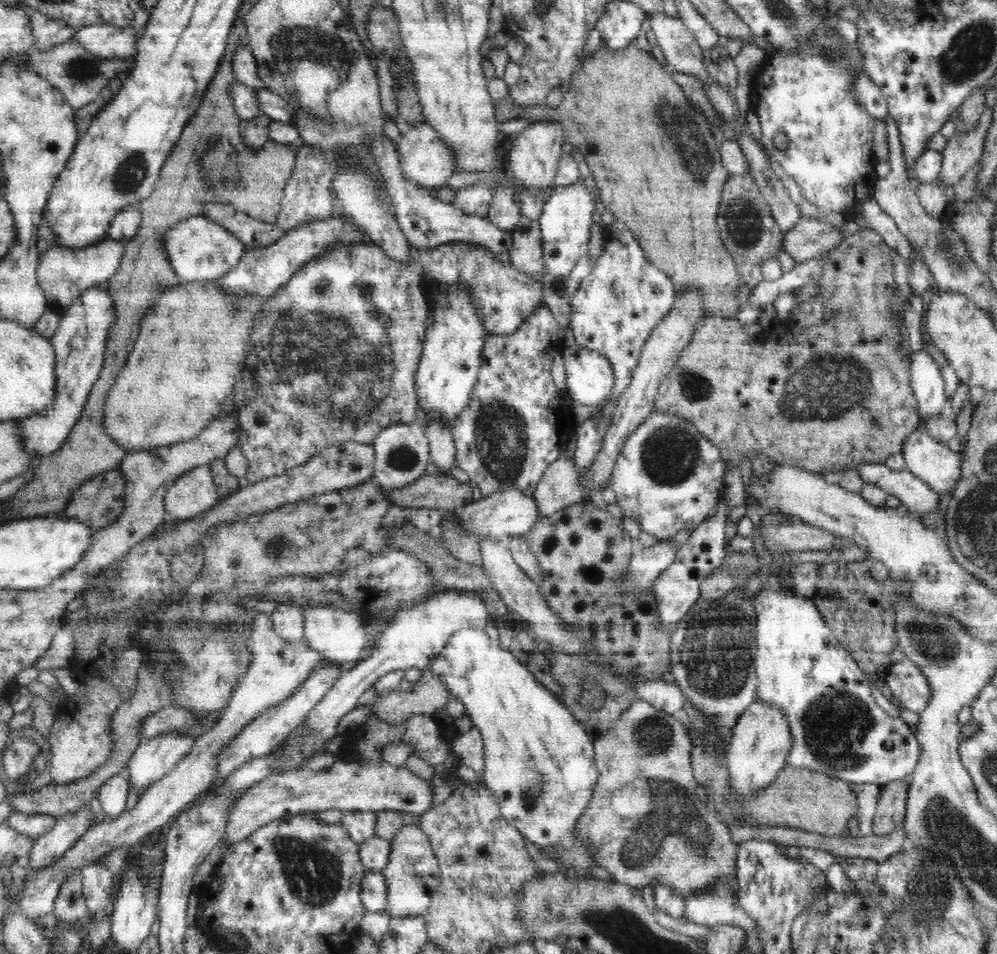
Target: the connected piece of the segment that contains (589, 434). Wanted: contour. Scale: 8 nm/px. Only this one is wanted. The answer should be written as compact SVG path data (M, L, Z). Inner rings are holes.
M588 418L582 424L576 425L574 436L577 440L577 447L573 461L580 468L581 474L584 474L588 470L588 466L596 460L602 438L600 438L593 418Z

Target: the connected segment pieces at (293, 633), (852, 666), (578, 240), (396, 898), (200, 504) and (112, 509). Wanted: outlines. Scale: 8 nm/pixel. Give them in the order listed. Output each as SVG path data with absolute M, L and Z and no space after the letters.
M280 603L270 614L274 631L286 643L297 643L305 638L303 609L298 605Z
M790 550L771 552L772 561L780 572L776 572L776 582L766 582L754 600L757 656L753 665L758 677L756 699L780 707L788 717L792 748L785 766L812 769L848 783L881 786L909 777L922 754L918 739L909 724L900 717L891 717L874 701L865 673L849 652L842 648L812 598L793 594L786 580L788 570L798 566L788 560L792 553Z
M577 183L568 187L558 187L543 204L538 221L542 233L542 261L546 267L546 281L552 282L556 276L568 276L580 257L586 254L596 196L597 193L593 190Z
M419 822L404 824L400 832L390 840L390 860L380 870L388 885L388 904L384 913L390 917L423 915L432 904L432 896L438 892L440 869L433 853L429 838L424 834Z
M209 464L192 468L174 481L164 495L169 519L190 519L220 503Z
M114 468L108 472L100 472L89 481L80 485L70 497L65 506L64 515L77 519L84 525L92 526L94 530L104 529L120 519L124 512L125 480L121 470Z

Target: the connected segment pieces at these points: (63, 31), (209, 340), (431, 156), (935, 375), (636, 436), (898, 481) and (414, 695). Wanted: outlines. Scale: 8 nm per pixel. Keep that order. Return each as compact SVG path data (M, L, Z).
M34 9L28 10L34 37L34 52L48 51L69 39L72 39L78 28L65 24L63 20L52 20Z
M182 281L168 287L144 316L139 336L113 382L103 410L103 428L128 453L196 438L216 418L222 403L232 394L236 374L244 369L246 353L254 348L249 332L264 300L244 296L244 300L234 306L216 282Z
M424 120L416 127L410 127L405 134L402 133L397 144L397 155L406 179L416 183L424 189L442 187L456 173L455 154L439 138L437 132Z
M920 349L914 350L909 358L910 362L910 378L911 387L914 391L915 399L917 400L918 417L920 417L919 428L925 430L921 424L928 418L934 415L943 414L947 405L946 391L944 391L944 379L938 363L928 353L928 351Z
M653 410L651 415L648 416L640 426L637 426L626 439L618 455L616 466L613 468L610 486L616 493L617 504L621 507L623 514L640 525L640 529L642 529L643 532L650 533L653 537L663 542L670 537L676 536L678 532L684 532L684 530L690 531L692 528L696 528L696 526L704 523L708 516L712 515L712 512L716 509L716 506L718 506L718 500L722 497L722 478L724 478L725 474L724 468L724 461L722 460L722 455L720 455L720 449L712 443L708 437L705 437L692 423L668 412Z
M870 463L855 467L866 484L882 487L887 494L900 499L901 506L916 514L938 512L940 493L934 492L923 480L908 470L898 472L885 464Z
M426 668L423 671L423 674L419 681L413 683L412 691L405 692L399 688L396 690L390 690L386 694L380 694L376 696L376 701L368 705L371 707L371 716L380 719L388 724L400 724L405 720L408 720L411 716L414 715L429 715L431 716L436 710L446 707L448 704L448 695L449 690L439 681L430 668Z

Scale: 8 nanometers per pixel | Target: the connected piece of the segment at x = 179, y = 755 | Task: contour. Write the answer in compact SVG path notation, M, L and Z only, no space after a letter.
M168 733L144 739L128 762L129 782L140 796L191 751L196 737Z

